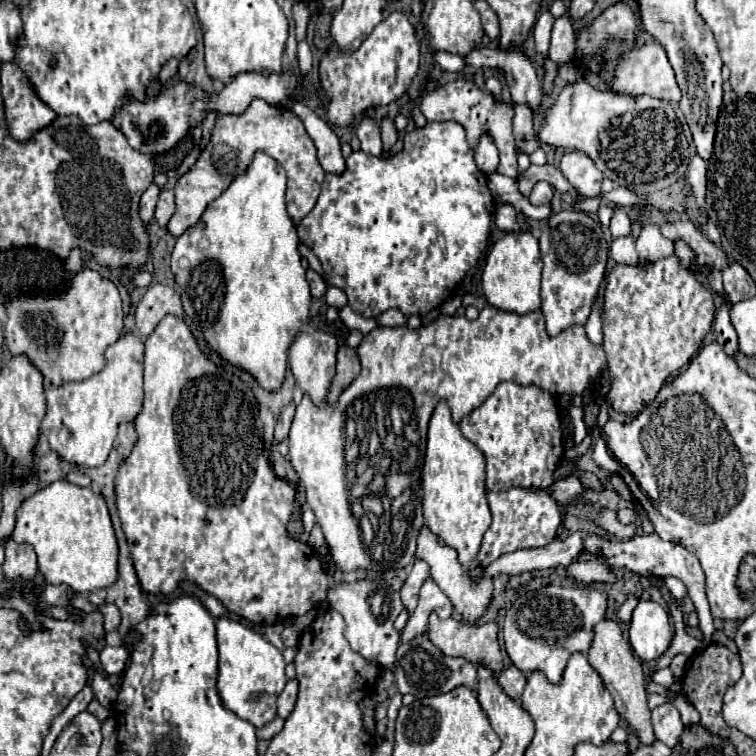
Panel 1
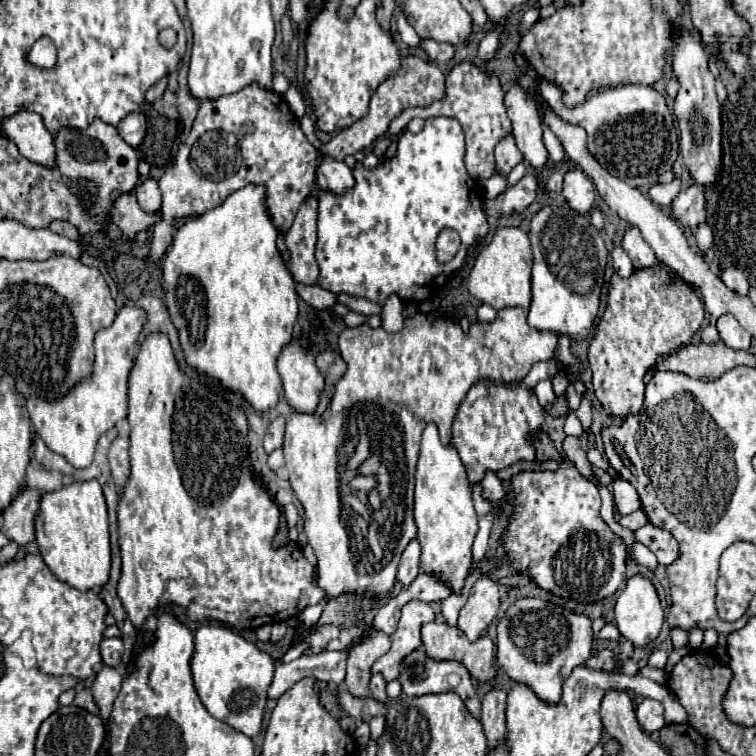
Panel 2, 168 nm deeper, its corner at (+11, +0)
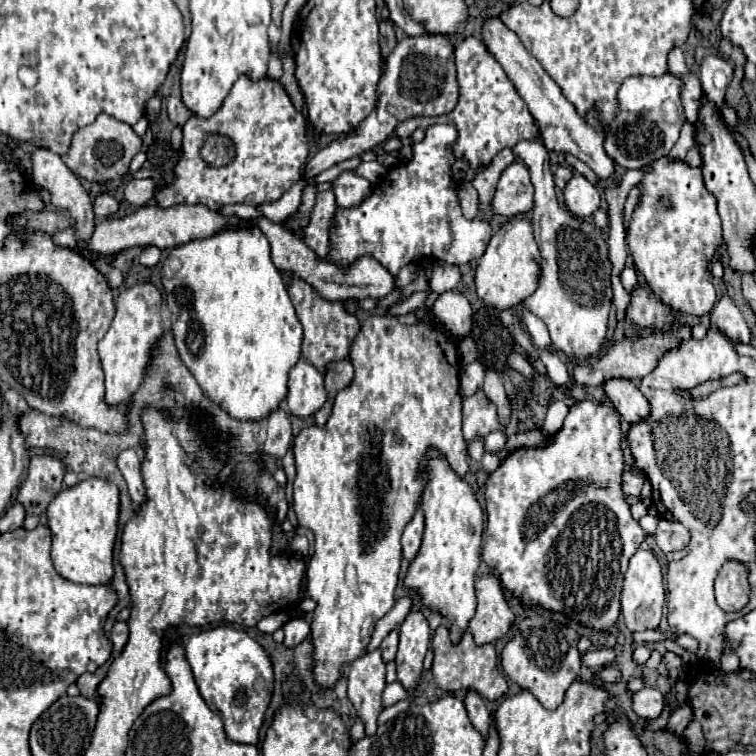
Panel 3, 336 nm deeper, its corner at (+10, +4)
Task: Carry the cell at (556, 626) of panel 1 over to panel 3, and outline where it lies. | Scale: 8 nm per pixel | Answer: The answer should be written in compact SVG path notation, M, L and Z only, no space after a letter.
M534 615L534 617L522 619L516 625L516 631L514 633L516 635L512 637L510 643L506 643L506 647L502 651L502 669L504 669L506 677L510 681L514 681L516 685L520 685L522 689L528 689L546 709L556 709L564 701L566 689L572 685L572 681L580 673L580 653L576 649L578 637L576 637L574 629L556 623L556 621L548 619L546 615Z

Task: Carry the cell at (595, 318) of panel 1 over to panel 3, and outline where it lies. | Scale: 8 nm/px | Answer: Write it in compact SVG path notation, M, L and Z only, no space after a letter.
M520 303L520 307L522 307L522 315L524 315L524 323L526 323L526 329L528 329L528 333L530 333L530 337L532 337L532 341L540 347L540 349L546 349L546 347L550 347L550 335L548 335L548 329L546 329L546 325L536 317L536 315L532 315L526 307L524 307L524 303Z

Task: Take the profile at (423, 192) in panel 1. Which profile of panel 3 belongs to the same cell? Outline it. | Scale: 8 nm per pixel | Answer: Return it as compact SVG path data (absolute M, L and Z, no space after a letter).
M434 125L426 129L424 141L414 143L414 157L390 171L374 187L374 193L362 201L362 205L354 209L338 209L336 225L330 231L334 245L330 257L334 257L334 261L354 261L354 257L370 253L382 265L386 265L390 273L398 275L404 265L432 255L432 241L426 235L434 221L448 217L452 233L448 255L454 259L454 265L478 261L492 237L492 227L490 223L482 221L482 217L468 221L460 211L456 185L450 173L450 167L456 161L450 153L454 137L458 137L458 133L452 125Z

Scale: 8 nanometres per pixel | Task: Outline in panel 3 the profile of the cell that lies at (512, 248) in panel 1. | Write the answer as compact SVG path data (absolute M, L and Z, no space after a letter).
M510 219L490 239L476 267L476 291L484 303L504 311L520 305L538 287L540 251L532 235L532 225L526 219Z

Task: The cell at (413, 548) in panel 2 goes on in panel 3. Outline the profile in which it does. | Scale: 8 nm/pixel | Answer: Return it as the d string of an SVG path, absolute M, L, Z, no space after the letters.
M416 509L412 521L406 525L404 535L402 535L402 551L408 561L416 557L420 543L422 543L422 533L424 533L424 515L420 509Z

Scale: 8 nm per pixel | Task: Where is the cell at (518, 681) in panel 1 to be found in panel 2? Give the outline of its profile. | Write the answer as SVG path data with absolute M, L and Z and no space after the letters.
M495 687L483 697L483 709L481 709L481 723L487 735L487 745L495 747L505 739L507 727L505 727L505 703L507 703L509 687Z

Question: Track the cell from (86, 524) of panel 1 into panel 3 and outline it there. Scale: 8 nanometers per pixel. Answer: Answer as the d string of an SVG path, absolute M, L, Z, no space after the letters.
M88 477L56 495L48 505L48 527L52 531L52 561L56 571L74 583L108 585L114 575L114 543L118 533L120 493L106 479Z

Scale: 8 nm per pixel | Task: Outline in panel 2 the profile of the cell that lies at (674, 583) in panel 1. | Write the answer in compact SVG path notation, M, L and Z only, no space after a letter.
M635 543L635 545L633 545L633 551L635 551L635 559L637 559L641 565L645 565L647 569L651 569L653 573L657 571L657 559L653 557L653 553L651 553L649 549L645 549L645 545Z

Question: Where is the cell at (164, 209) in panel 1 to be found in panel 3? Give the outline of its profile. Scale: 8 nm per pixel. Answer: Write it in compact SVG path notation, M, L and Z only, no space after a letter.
M132 179L124 189L124 199L132 205L146 205L156 193L156 183L152 179Z

